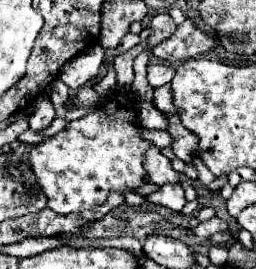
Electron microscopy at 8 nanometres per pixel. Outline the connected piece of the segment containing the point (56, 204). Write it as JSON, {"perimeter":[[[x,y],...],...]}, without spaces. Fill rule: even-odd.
{"perimeter":[[[115,91],[107,101],[89,115],[71,121],[65,131],[53,135],[45,143],[31,149],[31,167],[47,195],[47,207],[59,215],[67,215],[81,209],[95,209],[105,203],[111,191],[121,195],[133,187],[141,187],[145,169],[141,157],[151,147],[141,139],[143,127],[137,123],[137,113],[127,95]]]}

